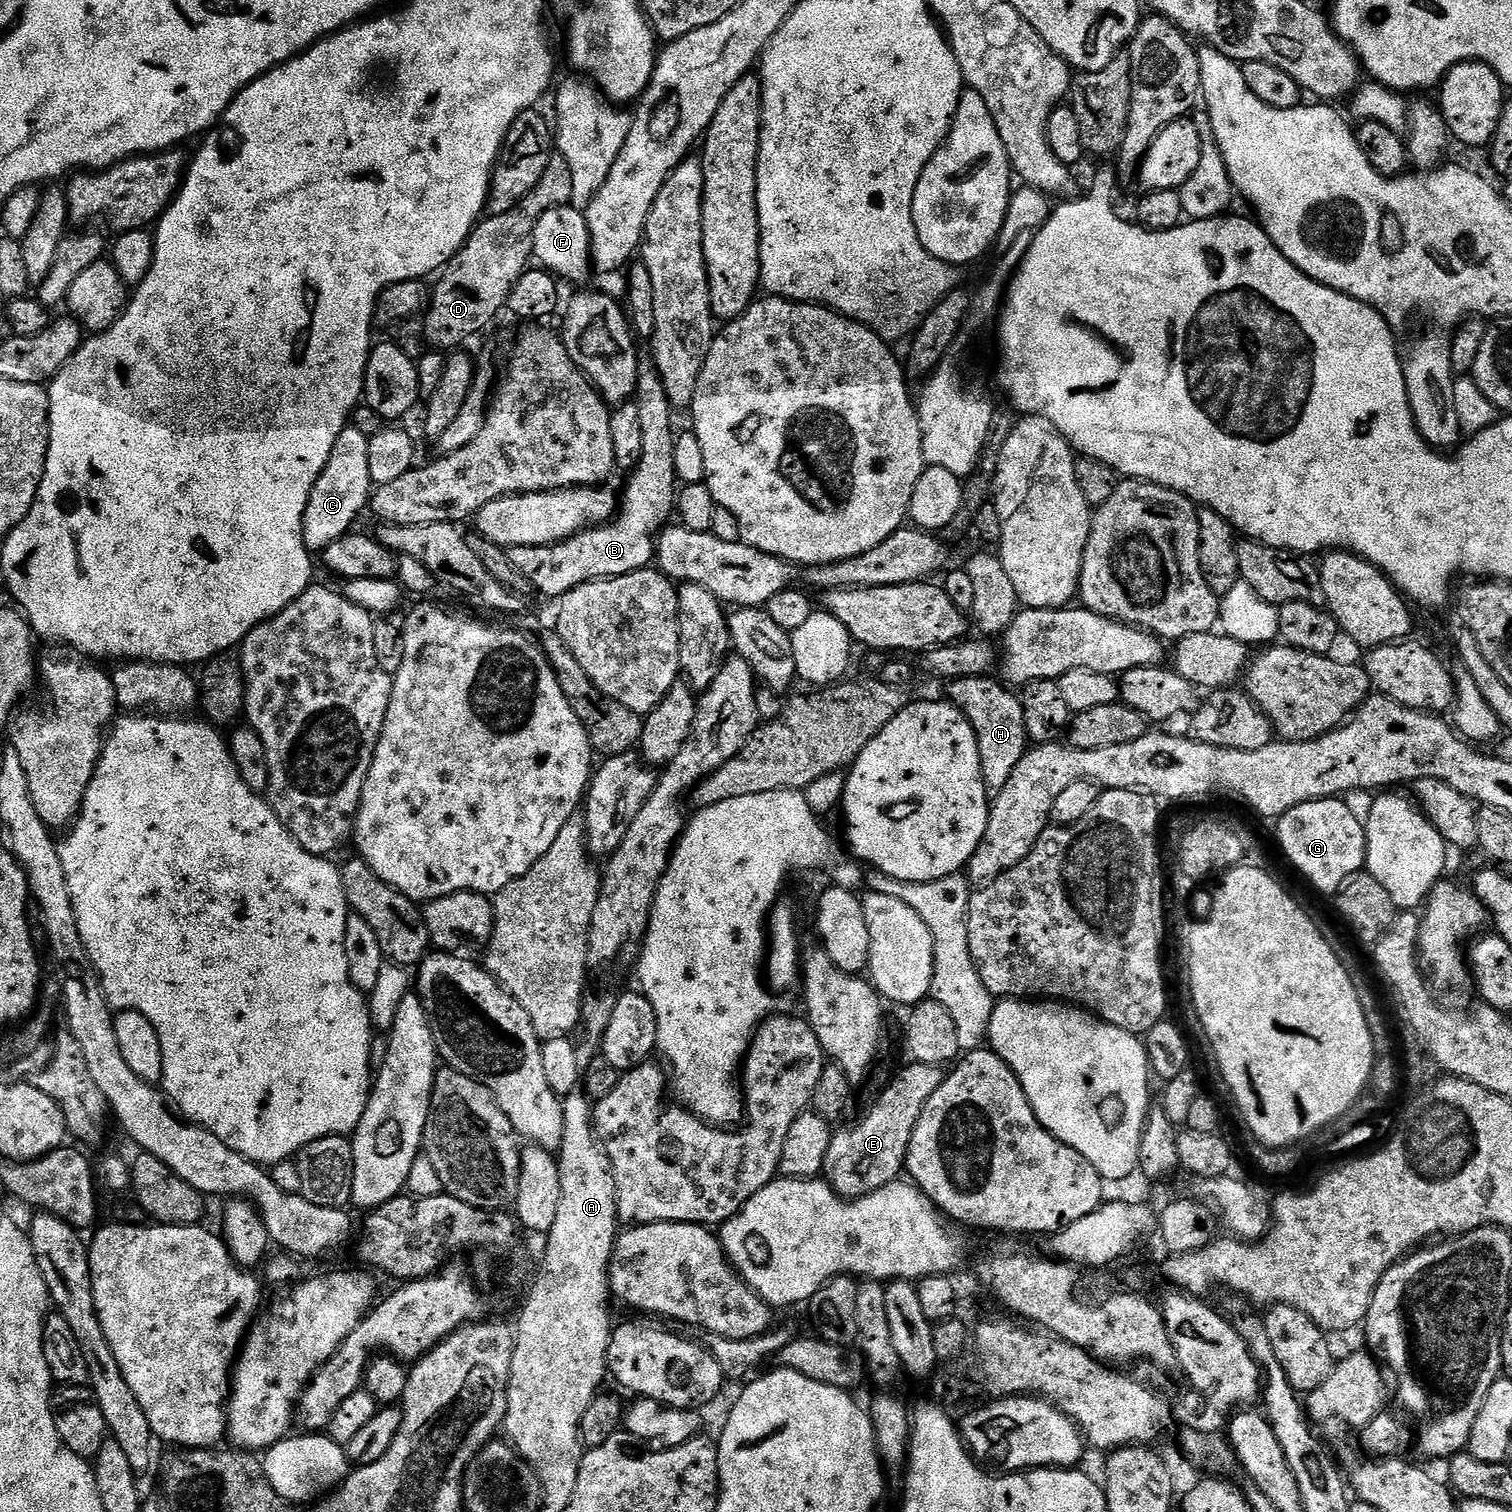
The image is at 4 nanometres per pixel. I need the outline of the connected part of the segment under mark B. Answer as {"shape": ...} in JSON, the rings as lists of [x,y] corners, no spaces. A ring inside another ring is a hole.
{"shape":[[[651,355],[640,356],[640,369],[636,375],[636,394],[634,397],[638,411],[642,418],[642,458],[638,466],[627,473],[624,484],[624,496],[619,497],[618,511],[607,524],[598,524],[594,528],[585,528],[583,532],[575,532],[570,538],[560,540],[556,544],[546,546],[518,546],[507,549],[510,566],[530,582],[530,586],[537,593],[544,596],[559,598],[583,584],[592,580],[613,580],[615,576],[625,576],[631,572],[642,572],[653,563],[656,554],[656,541],[664,531],[668,520],[673,519],[676,512],[676,498],[678,495],[678,481],[674,470],[674,442],[677,433],[672,432],[672,415],[674,409],[666,398],[666,388],[662,386],[662,378],[658,374],[656,364]]]}

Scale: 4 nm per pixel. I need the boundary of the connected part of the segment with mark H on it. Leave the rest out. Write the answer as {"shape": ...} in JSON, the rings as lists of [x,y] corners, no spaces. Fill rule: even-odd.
{"shape":[[[991,675],[962,676],[947,685],[946,696],[968,719],[976,732],[982,778],[987,785],[989,797],[995,798],[1000,788],[1006,786],[1006,782],[1010,782],[1010,774],[1014,774],[1014,766],[1022,762],[1024,753],[1030,747],[1030,741],[1026,734],[1026,722],[1022,718],[1019,695],[1005,687],[999,679],[992,679]]]}

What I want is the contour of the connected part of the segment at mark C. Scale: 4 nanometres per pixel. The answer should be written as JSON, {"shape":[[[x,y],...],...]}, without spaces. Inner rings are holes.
{"shape":[[[351,426],[338,434],[338,442],[334,442],[334,450],[318,482],[314,482],[314,490],[310,490],[310,502],[306,502],[302,538],[309,553],[323,553],[330,542],[338,542],[338,538],[349,535],[353,531],[352,523],[369,507],[374,485],[370,478],[368,438],[362,430]]]}

